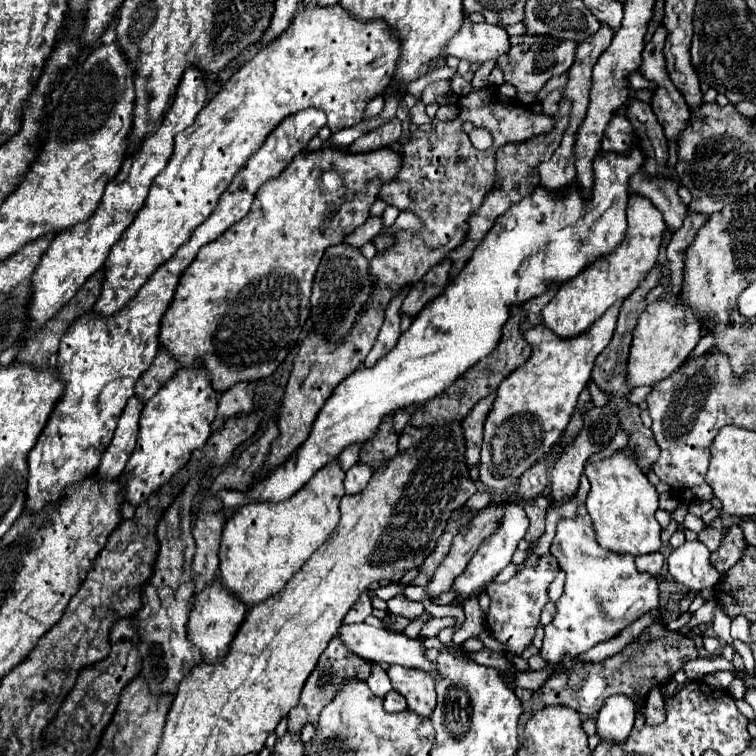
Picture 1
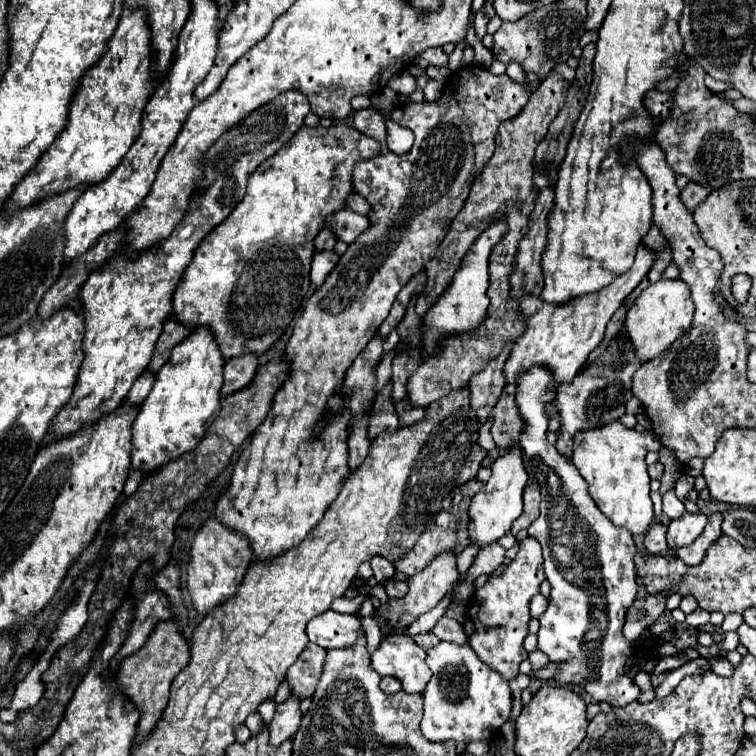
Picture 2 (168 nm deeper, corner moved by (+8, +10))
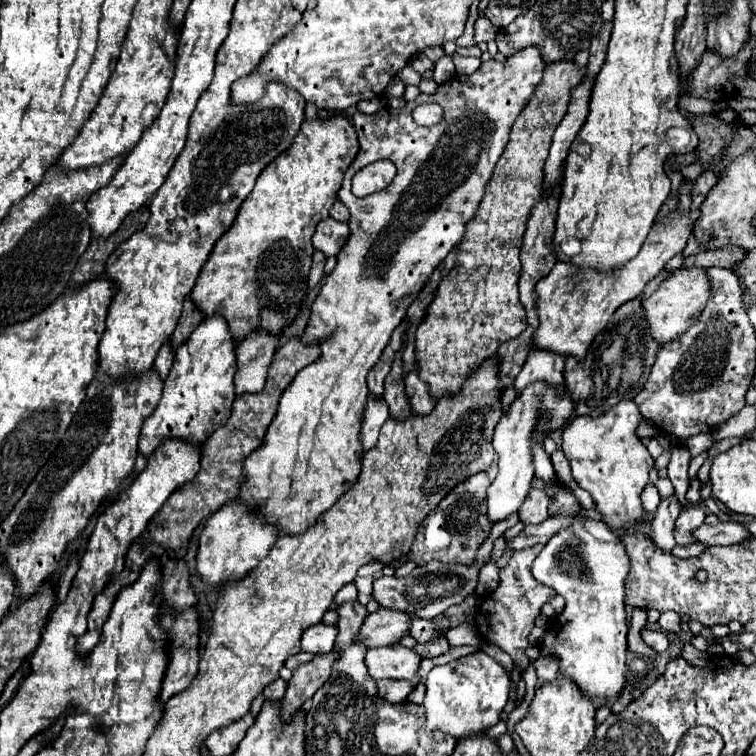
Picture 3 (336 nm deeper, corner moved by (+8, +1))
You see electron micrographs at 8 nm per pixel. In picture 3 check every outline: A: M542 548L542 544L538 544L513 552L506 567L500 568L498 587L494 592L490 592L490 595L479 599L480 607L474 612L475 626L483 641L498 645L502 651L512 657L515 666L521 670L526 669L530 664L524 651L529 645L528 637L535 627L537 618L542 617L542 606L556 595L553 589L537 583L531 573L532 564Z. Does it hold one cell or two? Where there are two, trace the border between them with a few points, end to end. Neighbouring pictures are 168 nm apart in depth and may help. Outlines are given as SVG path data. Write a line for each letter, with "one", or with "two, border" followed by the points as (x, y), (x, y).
A: one

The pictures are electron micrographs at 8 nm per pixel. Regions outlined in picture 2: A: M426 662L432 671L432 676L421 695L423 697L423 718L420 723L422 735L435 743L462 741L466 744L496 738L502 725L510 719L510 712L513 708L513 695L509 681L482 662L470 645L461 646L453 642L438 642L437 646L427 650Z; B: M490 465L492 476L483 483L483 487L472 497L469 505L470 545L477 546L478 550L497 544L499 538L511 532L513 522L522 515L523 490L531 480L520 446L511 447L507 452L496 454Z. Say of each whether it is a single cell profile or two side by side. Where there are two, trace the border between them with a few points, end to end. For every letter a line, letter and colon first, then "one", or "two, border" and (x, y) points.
A: one
B: one

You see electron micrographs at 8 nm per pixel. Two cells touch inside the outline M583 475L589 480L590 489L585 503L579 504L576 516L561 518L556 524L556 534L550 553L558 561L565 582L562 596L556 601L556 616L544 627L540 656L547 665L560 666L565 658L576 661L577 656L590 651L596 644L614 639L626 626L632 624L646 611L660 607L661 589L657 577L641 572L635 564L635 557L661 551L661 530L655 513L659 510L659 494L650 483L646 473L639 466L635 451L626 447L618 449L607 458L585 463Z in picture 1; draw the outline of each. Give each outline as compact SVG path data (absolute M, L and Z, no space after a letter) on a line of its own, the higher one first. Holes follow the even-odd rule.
M618 449L607 458L585 463L583 475L590 483L585 505L602 547L634 557L661 551L663 529L655 517L659 494L639 466L633 449Z
M585 503L578 505L574 518L558 520L550 553L564 572L565 582L562 596L555 603L556 616L543 631L539 654L547 665L560 666L565 658L576 661L596 644L614 639L646 611L660 607L657 577L638 570L633 555L613 552L598 543Z

